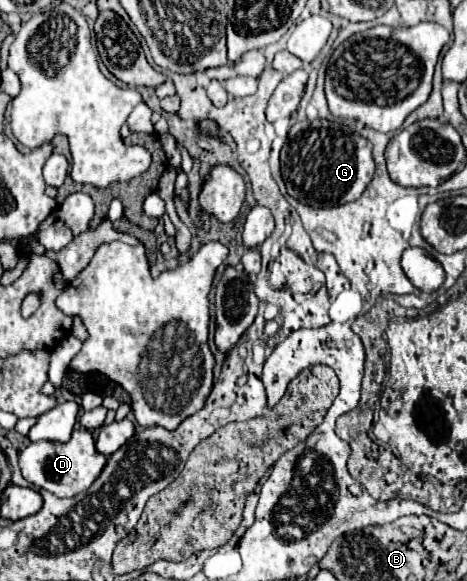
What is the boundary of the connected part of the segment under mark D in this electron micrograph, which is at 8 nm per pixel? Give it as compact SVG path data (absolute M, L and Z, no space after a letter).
M86 428L74 430L70 442L32 442L24 450L18 452L18 462L22 468L22 476L48 492L52 492L58 498L70 498L76 496L78 492L84 492L92 486L92 482L100 476L106 458L94 448L94 438L92 432Z

